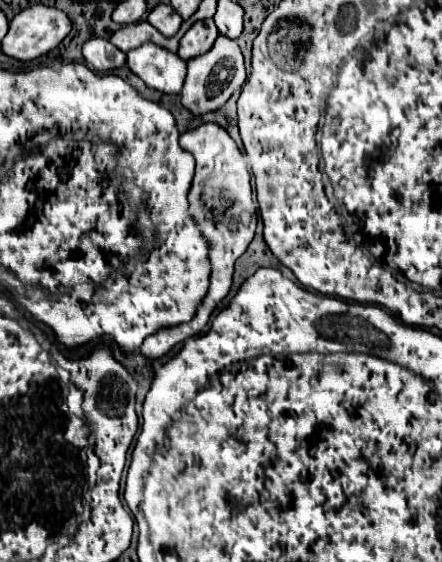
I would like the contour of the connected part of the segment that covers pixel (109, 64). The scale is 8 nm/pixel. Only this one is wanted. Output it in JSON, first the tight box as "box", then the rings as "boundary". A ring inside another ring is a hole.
{"box":[83,39,125,73],"boundary":[[[91,39],[83,45],[83,57],[93,71],[107,73],[119,69],[125,63],[125,53],[115,49],[107,39]]]}

